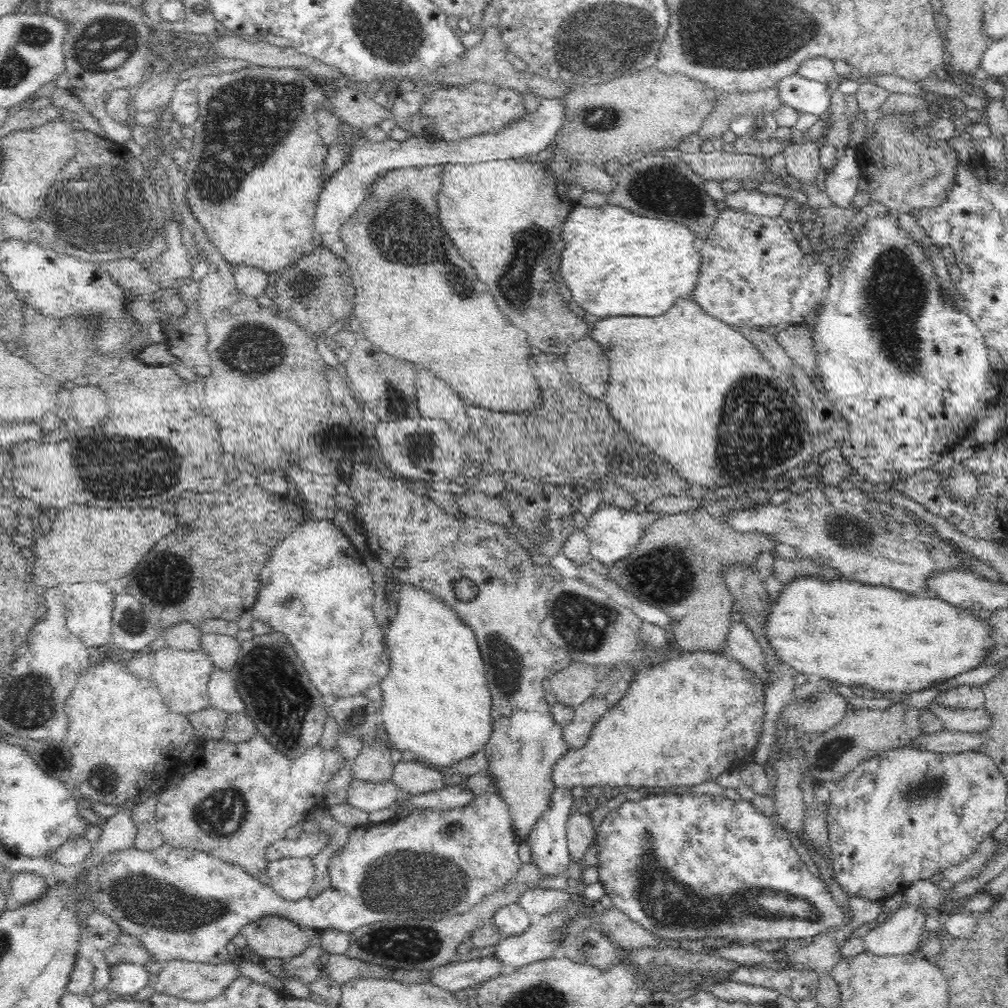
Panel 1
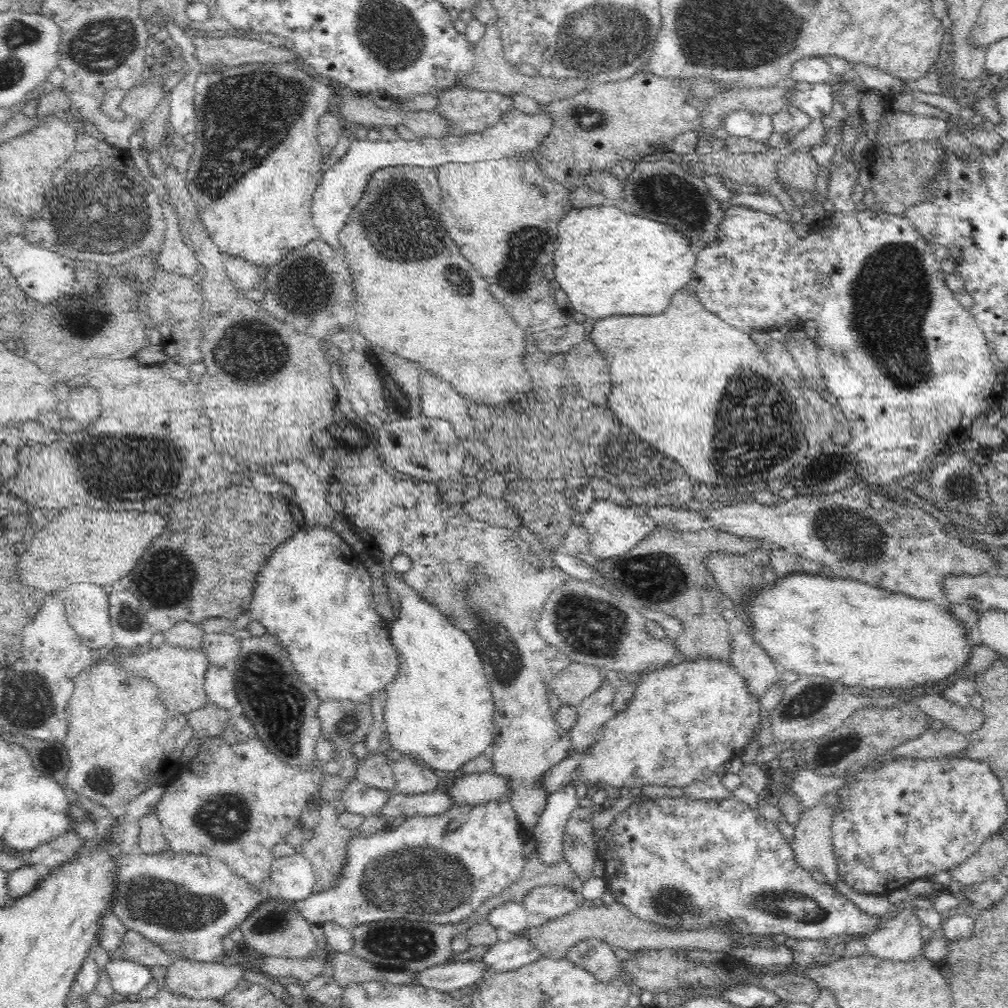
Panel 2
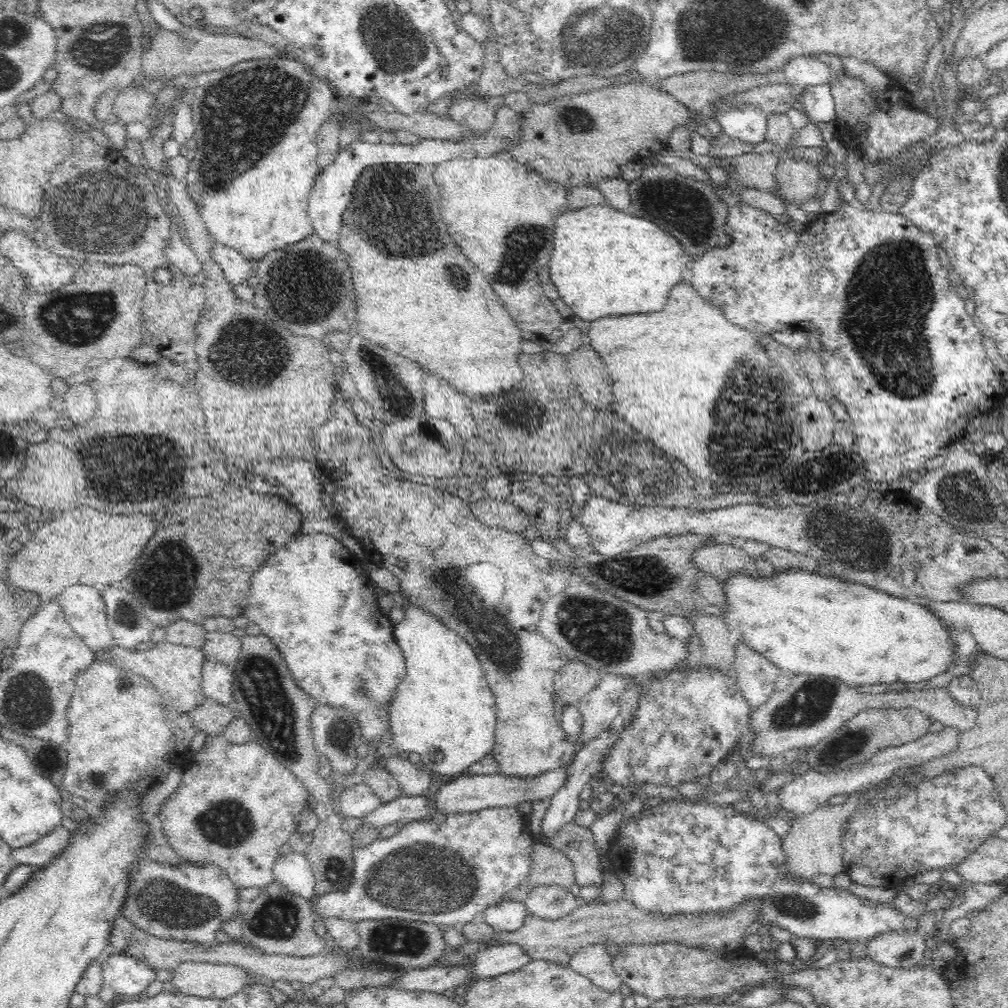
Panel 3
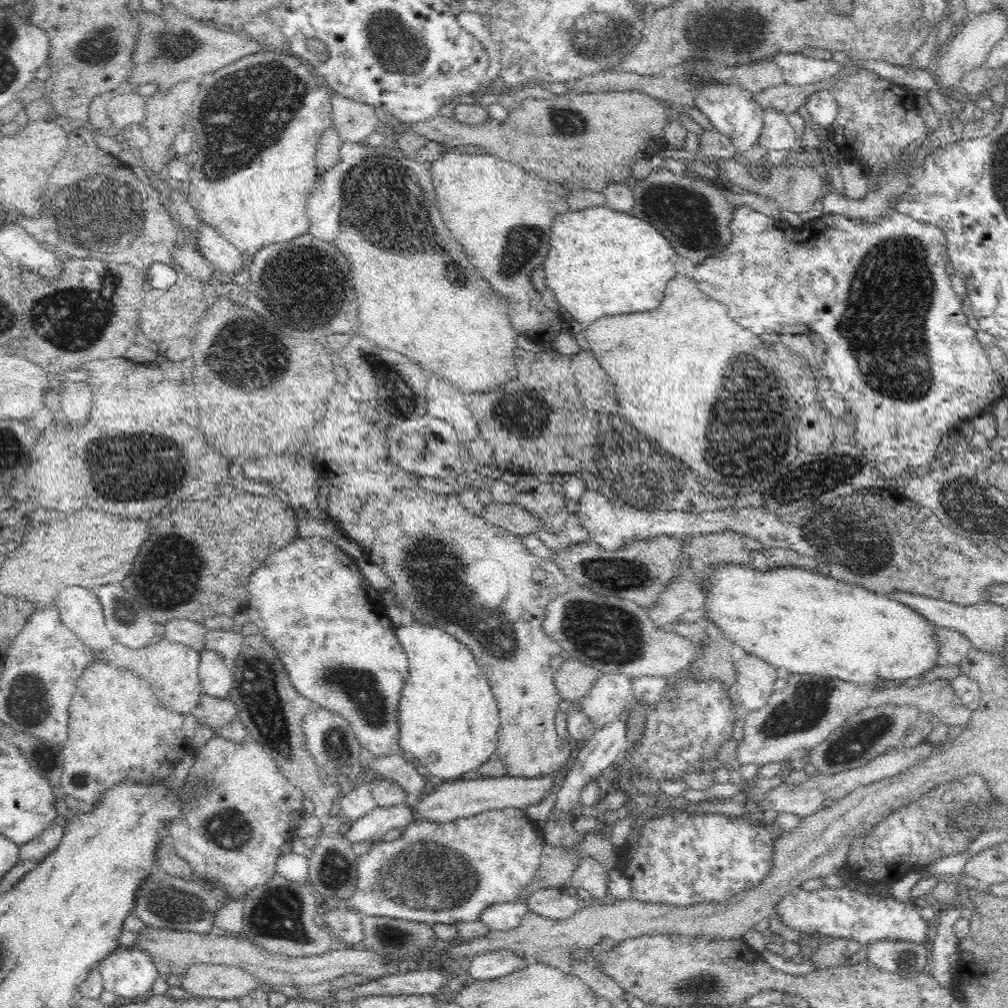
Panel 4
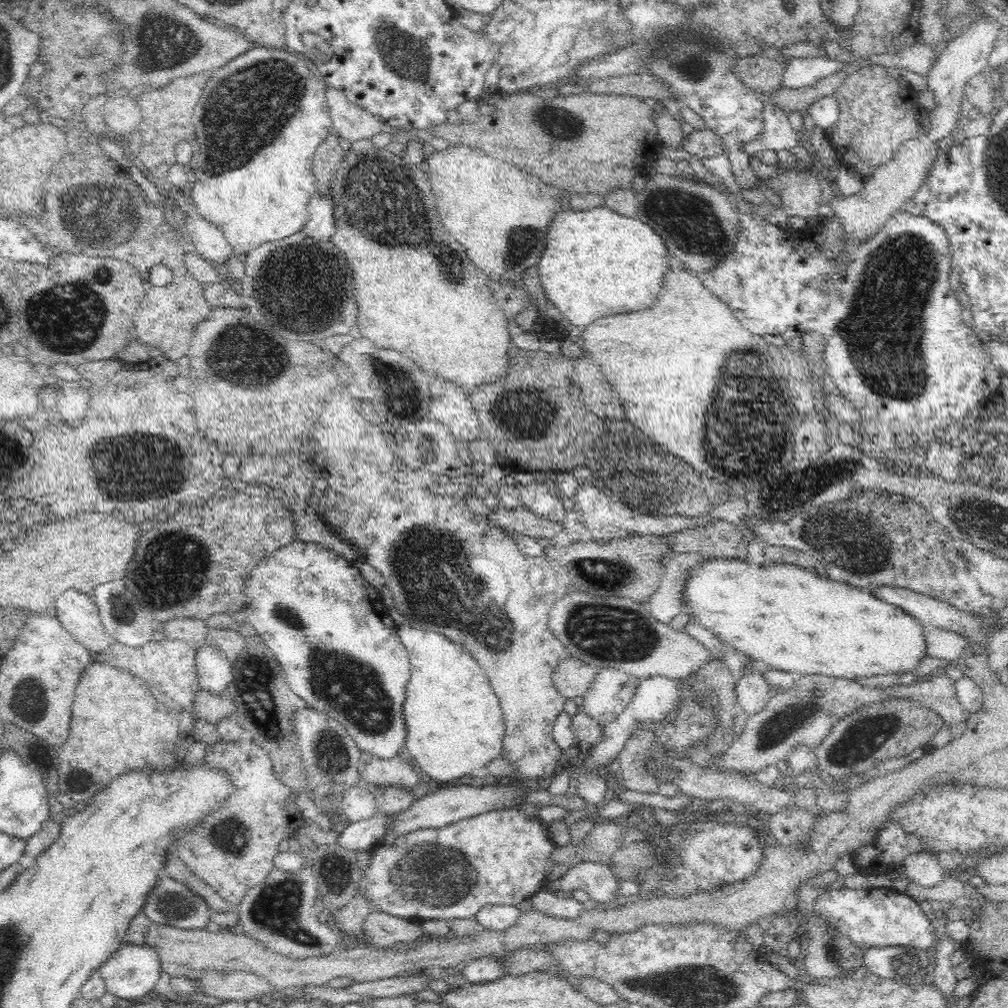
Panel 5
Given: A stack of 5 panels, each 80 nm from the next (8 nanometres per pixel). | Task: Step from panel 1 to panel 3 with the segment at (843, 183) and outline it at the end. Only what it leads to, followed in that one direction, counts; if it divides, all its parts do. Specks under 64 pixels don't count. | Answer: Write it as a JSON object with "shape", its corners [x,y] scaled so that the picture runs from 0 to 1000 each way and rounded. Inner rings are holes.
{"shape":[[[834,198],[833,206],[829,210],[808,216],[804,222],[807,224],[808,230],[813,234],[810,234],[810,238],[798,238],[798,230],[796,230],[794,240],[792,240],[792,234],[788,234],[790,242],[784,244],[784,248],[776,252],[776,217],[742,201],[731,201],[722,206],[722,216],[718,222],[718,229],[724,233],[725,240],[720,244],[710,244],[710,246],[694,252],[689,257],[683,276],[699,299],[714,305],[718,314],[727,322],[739,325],[745,330],[765,331],[766,329],[781,327],[802,328],[801,326],[804,325],[805,321],[813,327],[816,344],[813,354],[817,365],[819,365],[818,374],[821,375],[825,389],[829,391],[829,397],[835,399],[837,405],[845,413],[845,421],[842,421],[842,425],[849,434],[845,445],[859,456],[859,478],[884,479],[891,474],[901,472],[905,467],[911,467],[913,464],[918,465],[919,458],[923,454],[927,454],[927,452],[931,452],[940,445],[937,444],[940,438],[948,438],[958,431],[962,417],[976,413],[976,411],[982,411],[997,395],[997,393],[988,393],[990,385],[994,385],[992,373],[986,368],[986,363],[974,342],[976,331],[967,322],[965,314],[958,311],[956,297],[952,296],[950,291],[946,289],[946,285],[940,277],[939,268],[935,265],[931,253],[934,244],[933,241],[929,240],[929,235],[925,233],[925,230],[913,227],[893,210],[879,210],[877,208],[870,210],[870,208],[847,205],[837,198]],[[792,244],[798,244],[796,252],[792,252]],[[800,246],[808,248],[808,254],[800,254]],[[881,337],[885,337],[885,339],[881,339]]]}

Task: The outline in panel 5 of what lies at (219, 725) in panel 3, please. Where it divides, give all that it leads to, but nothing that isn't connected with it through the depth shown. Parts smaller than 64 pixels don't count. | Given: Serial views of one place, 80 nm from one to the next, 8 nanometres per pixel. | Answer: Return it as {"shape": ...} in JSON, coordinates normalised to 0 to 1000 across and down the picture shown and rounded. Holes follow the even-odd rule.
{"shape":[[[198,684],[193,690],[189,709],[195,714],[215,718],[223,710],[234,706],[232,696],[224,688],[210,688]]]}

